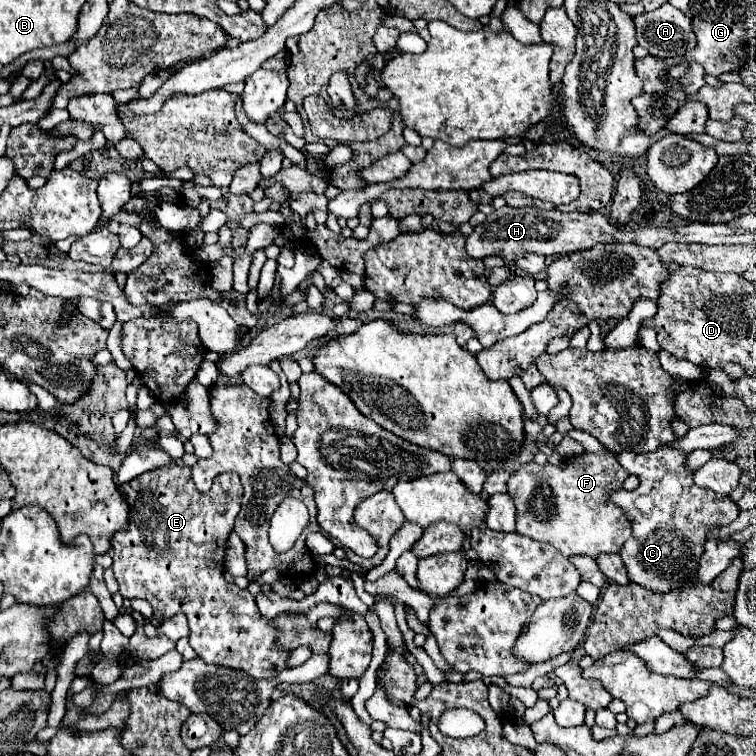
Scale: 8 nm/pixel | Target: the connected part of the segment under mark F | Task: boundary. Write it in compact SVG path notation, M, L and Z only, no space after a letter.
M582 453L578 457L566 459L564 467L556 467L546 463L544 467L530 461L522 465L510 479L508 479L508 495L514 499L516 505L516 531L528 535L536 541L546 541L556 547L562 555L590 555L596 557L600 553L618 553L626 539L632 533L630 521L624 517L622 509L618 509L612 501L608 501L608 491L622 489L624 479L628 477L626 469L618 465L614 453L596 455L596 453Z

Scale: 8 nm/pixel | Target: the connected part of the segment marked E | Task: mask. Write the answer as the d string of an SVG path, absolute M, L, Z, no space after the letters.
M170 465L168 469L152 469L128 481L122 491L128 495L130 505L130 525L126 533L116 533L112 537L114 549L114 577L120 585L122 597L146 599L158 621L170 619L184 613L190 623L190 645L200 659L214 665L224 665L240 669L250 677L274 677L290 659L290 649L278 645L280 631L272 619L260 615L254 597L234 583L224 579L224 559L226 559L226 539L232 531L234 519L240 511L242 485L236 473L220 473L208 493L200 493L190 477L190 467Z

